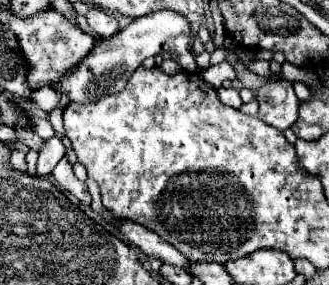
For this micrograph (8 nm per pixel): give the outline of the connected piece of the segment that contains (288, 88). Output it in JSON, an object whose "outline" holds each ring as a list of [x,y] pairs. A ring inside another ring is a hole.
{"outline":[[[266,80],[256,90],[258,118],[278,130],[286,130],[296,122],[300,100],[288,80]]]}

